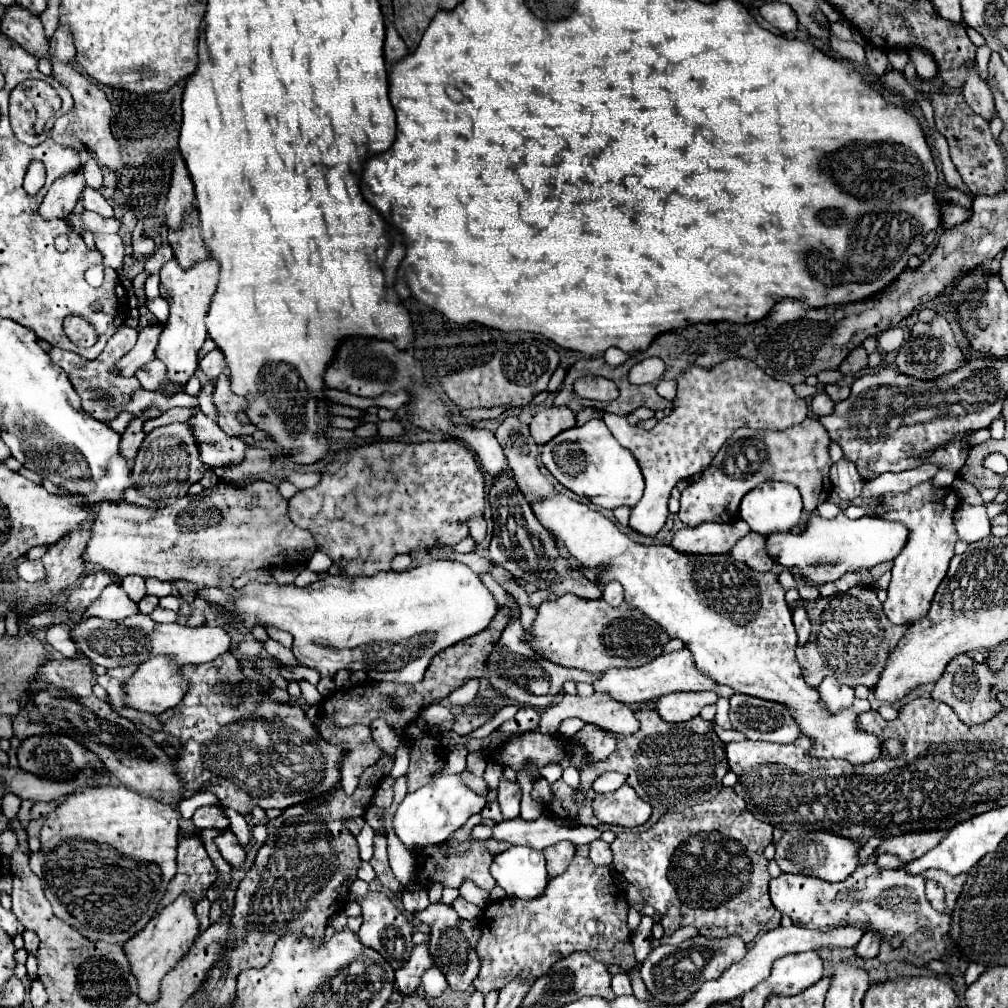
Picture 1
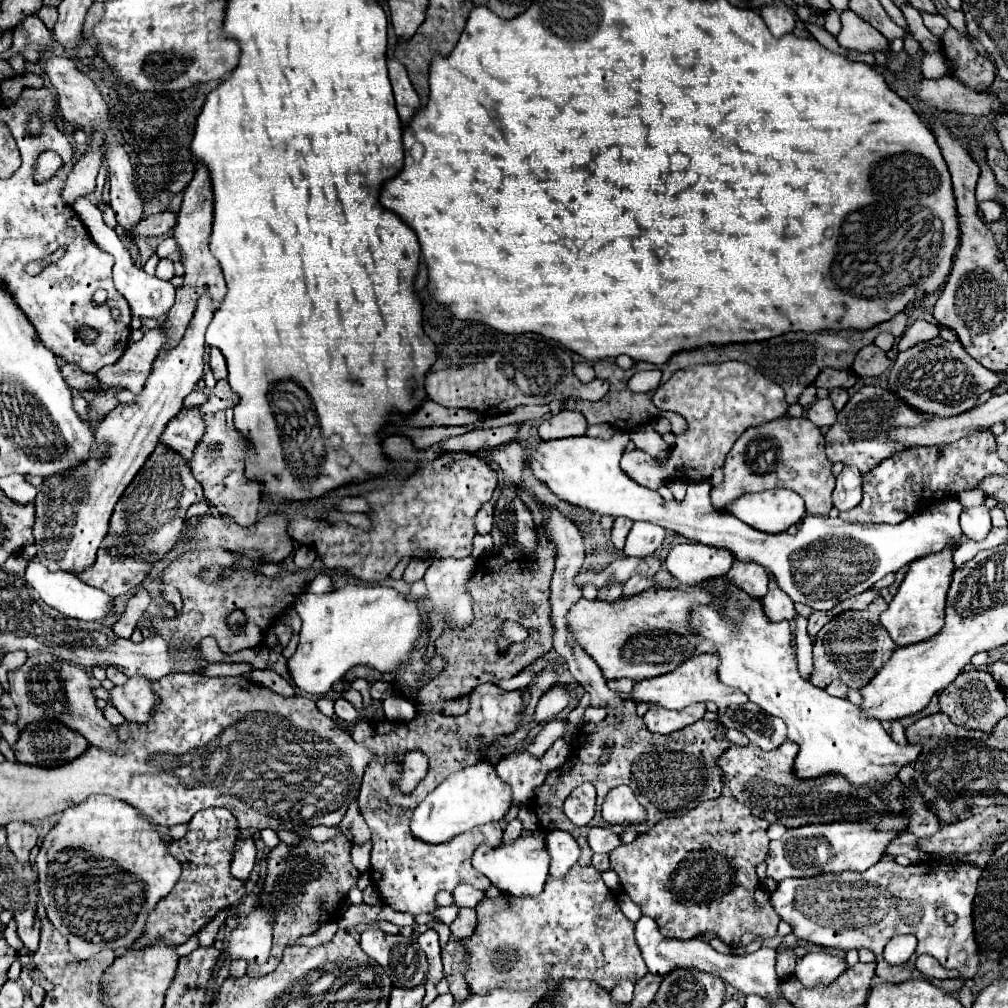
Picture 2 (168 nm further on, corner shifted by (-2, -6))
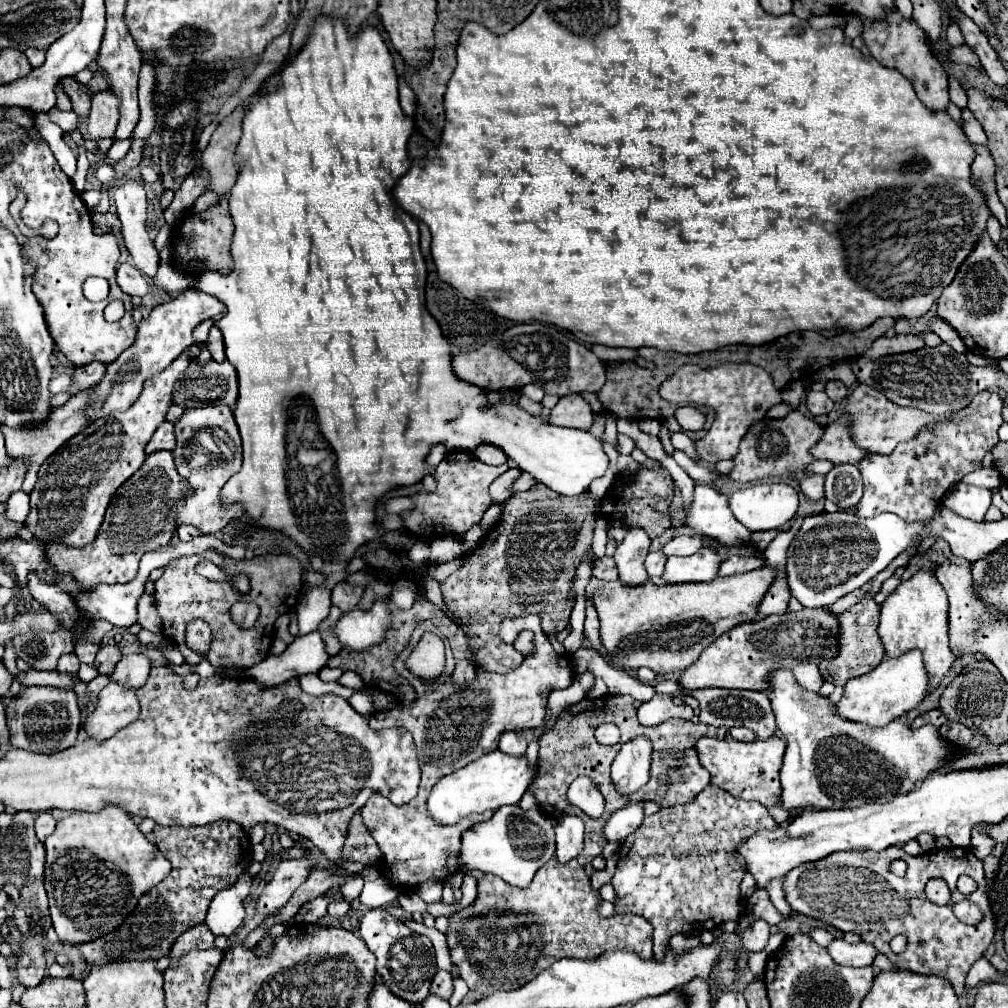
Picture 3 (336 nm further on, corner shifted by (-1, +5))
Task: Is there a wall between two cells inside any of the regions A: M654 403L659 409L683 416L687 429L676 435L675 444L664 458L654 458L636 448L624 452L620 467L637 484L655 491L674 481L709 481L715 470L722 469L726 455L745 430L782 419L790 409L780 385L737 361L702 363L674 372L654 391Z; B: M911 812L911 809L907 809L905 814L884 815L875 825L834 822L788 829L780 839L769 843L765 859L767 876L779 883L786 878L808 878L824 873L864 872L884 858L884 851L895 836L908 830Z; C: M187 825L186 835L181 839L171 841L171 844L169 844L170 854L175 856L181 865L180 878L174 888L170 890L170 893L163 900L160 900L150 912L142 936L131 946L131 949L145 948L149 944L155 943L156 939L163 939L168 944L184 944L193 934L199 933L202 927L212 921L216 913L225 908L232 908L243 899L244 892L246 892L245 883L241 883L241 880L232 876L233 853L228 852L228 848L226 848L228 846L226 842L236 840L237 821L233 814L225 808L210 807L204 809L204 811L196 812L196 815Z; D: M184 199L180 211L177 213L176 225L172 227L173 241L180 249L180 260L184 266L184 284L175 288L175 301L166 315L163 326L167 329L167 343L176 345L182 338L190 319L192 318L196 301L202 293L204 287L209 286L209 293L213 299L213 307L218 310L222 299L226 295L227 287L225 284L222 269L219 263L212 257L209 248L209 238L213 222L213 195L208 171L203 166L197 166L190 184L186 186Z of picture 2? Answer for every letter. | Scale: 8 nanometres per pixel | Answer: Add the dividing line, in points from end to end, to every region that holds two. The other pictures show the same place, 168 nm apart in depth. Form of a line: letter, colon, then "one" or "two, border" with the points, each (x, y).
A: one
B: one
C: one
D: one

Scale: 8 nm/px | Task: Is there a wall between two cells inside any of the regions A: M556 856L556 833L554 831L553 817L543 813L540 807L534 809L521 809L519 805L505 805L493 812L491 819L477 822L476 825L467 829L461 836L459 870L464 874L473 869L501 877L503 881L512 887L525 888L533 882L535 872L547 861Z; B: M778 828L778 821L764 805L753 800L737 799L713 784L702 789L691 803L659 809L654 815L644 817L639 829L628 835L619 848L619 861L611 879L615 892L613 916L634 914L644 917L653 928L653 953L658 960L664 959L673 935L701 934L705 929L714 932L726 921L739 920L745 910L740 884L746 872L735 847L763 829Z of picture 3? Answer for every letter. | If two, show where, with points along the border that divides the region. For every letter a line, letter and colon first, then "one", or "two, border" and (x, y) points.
A: one
B: one

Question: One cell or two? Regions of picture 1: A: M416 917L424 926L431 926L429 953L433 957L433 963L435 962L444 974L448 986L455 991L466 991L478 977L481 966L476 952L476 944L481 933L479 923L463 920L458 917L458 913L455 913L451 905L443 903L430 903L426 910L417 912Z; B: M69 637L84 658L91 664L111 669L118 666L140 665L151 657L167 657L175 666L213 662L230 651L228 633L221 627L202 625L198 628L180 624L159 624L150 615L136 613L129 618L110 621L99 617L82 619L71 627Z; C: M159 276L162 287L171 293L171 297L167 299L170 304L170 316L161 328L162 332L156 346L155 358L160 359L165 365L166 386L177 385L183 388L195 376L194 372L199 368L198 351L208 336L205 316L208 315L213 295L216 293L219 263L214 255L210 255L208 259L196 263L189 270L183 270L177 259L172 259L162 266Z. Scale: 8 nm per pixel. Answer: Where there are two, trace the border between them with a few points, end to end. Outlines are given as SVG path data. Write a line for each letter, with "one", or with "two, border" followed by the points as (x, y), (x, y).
A: one
B: one
C: one

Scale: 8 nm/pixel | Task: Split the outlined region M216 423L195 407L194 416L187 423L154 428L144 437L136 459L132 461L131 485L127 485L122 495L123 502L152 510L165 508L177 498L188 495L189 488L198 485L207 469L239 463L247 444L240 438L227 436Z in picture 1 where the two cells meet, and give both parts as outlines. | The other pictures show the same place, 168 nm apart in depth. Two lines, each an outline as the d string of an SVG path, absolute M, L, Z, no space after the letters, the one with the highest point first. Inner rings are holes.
M195 407L194 416L187 421L200 460L207 469L239 463L247 447L240 438L227 436L216 423L198 407Z
M173 423L154 428L144 437L136 459L132 461L131 485L127 485L122 500L152 510L165 508L177 498L188 495L189 488L198 485L206 471L207 466L200 460L198 447L187 423Z

